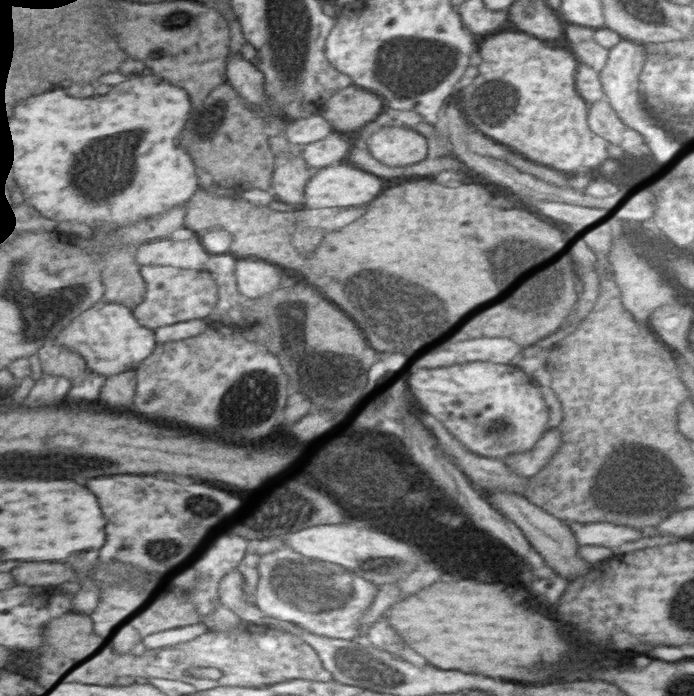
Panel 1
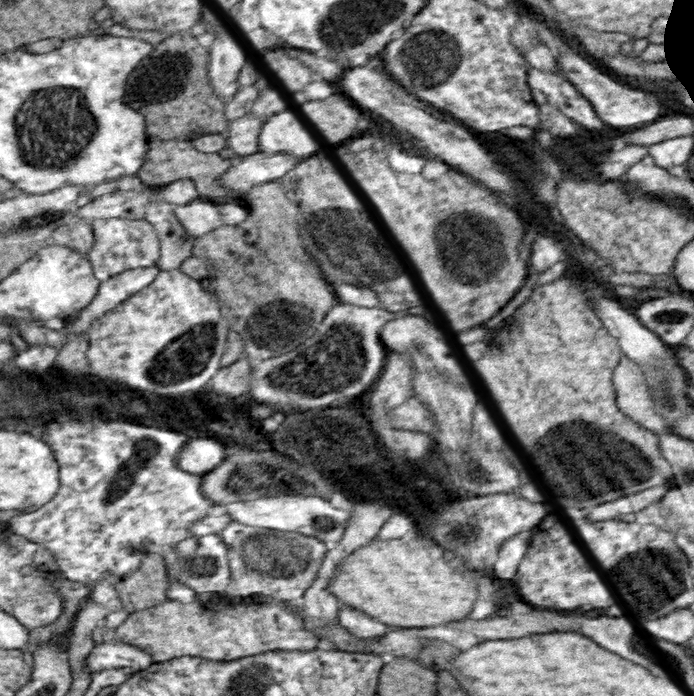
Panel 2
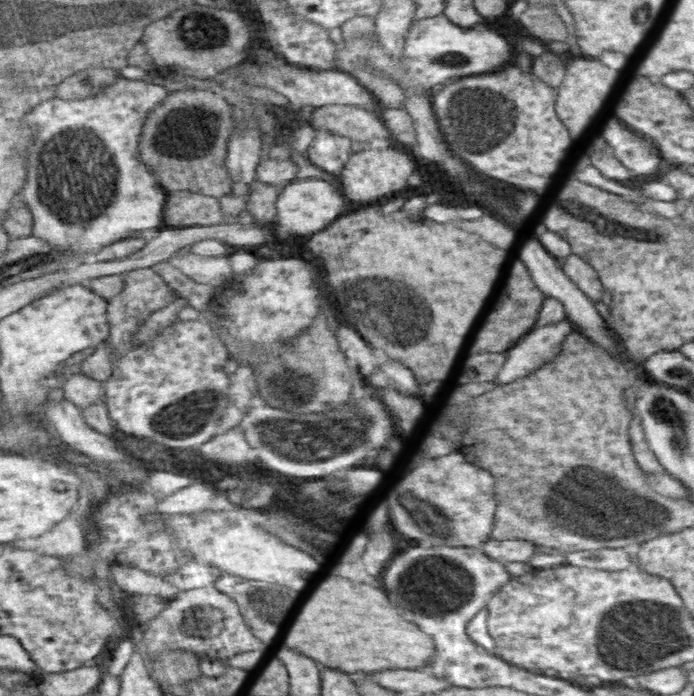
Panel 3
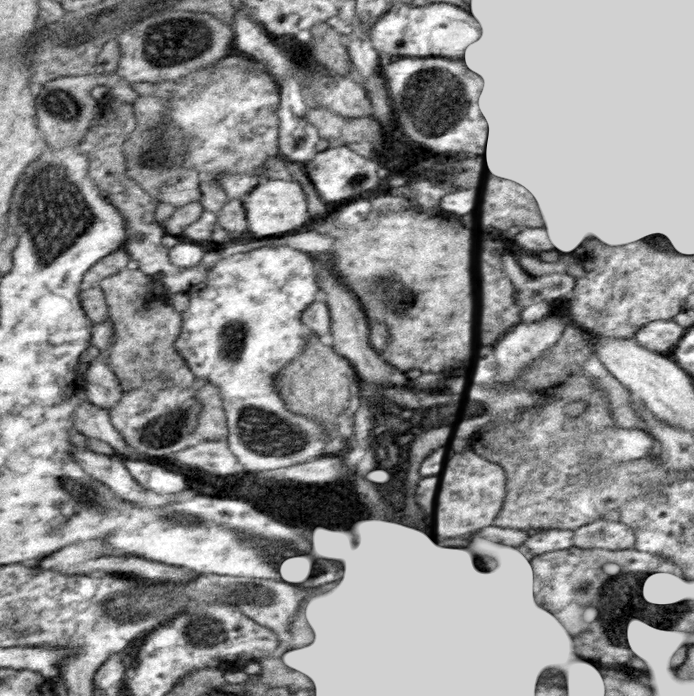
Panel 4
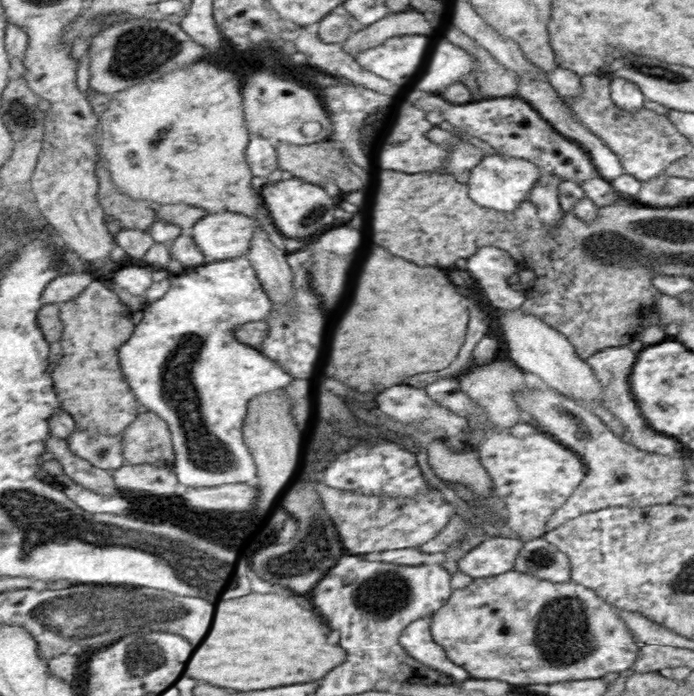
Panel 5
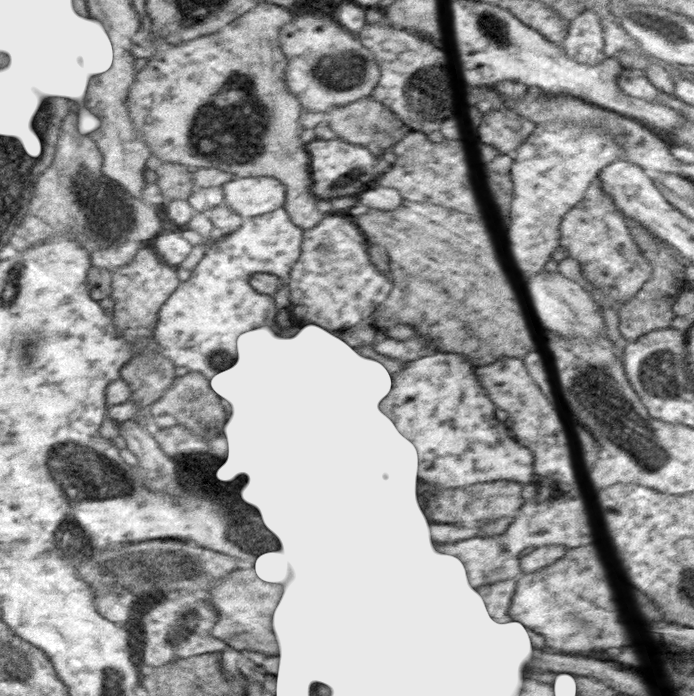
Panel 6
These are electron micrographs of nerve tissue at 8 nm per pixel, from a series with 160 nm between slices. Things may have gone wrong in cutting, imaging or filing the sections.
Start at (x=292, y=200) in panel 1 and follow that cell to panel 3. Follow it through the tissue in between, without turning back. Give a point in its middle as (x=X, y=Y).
(x=261, y=204)

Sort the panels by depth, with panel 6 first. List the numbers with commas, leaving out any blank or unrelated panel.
6, 5, 4, 3, 2, 1

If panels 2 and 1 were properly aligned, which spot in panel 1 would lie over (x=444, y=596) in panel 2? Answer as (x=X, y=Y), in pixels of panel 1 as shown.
(x=473, y=637)

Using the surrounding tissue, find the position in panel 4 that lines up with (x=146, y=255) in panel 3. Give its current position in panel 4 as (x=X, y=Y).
(x=126, y=266)

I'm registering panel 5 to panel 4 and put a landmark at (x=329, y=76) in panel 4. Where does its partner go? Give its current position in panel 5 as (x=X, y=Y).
(x=295, y=101)

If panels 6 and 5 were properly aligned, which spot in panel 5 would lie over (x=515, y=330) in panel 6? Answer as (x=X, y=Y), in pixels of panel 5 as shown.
(x=424, y=359)

